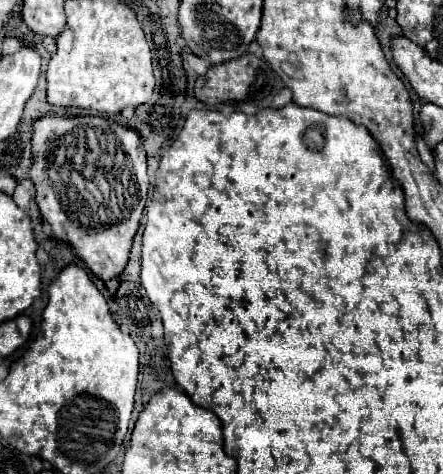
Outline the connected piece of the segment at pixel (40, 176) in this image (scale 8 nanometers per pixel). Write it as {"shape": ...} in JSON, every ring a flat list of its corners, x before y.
{"shape":[[43,116,35,122,33,130,33,166,31,180,37,190,37,204,45,222,51,224,53,236,67,242,73,252,87,264,87,268,103,282,117,278,131,254,133,238,139,230,141,214,147,202,149,176,141,138,135,130,109,122,97,116]]}

